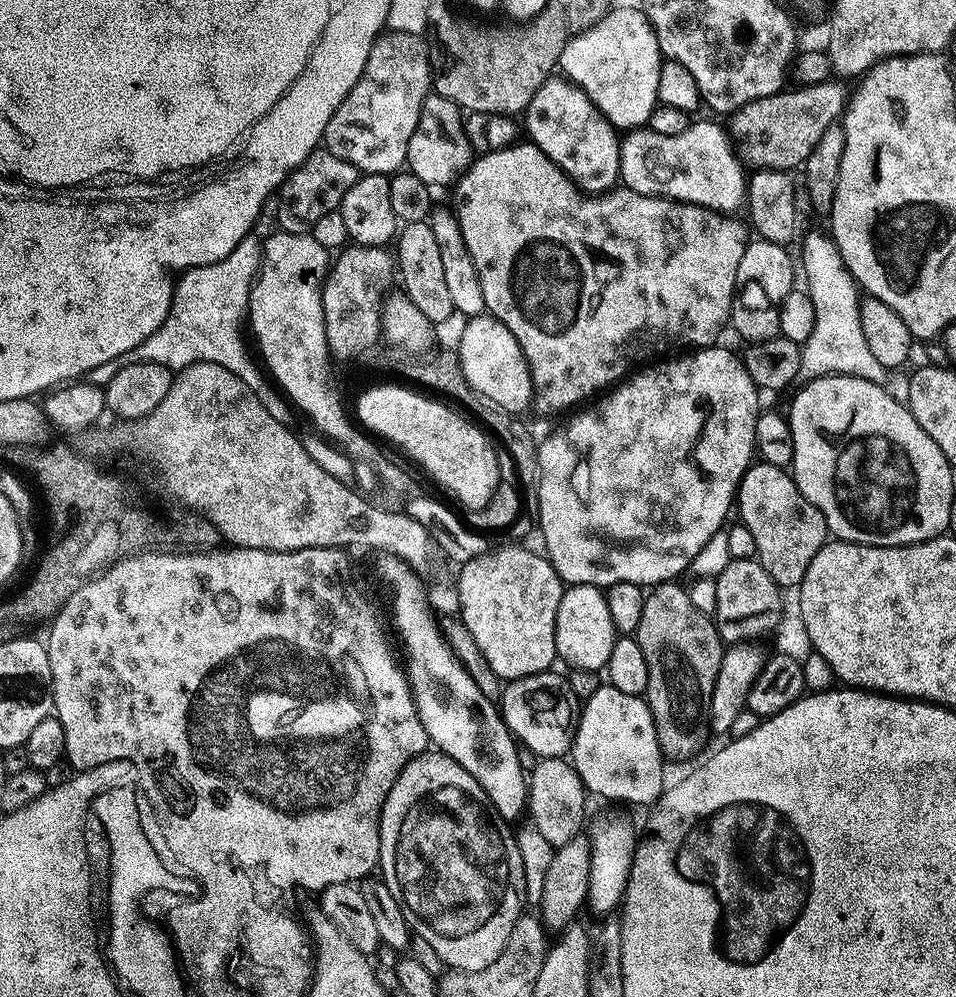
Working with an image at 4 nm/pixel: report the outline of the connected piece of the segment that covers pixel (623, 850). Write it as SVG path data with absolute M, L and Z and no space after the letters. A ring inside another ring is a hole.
M600 812L593 820L591 817L586 828L586 835L590 850L586 904L589 909L592 907L598 915L602 916L601 918L604 918L621 907L624 891L630 878L630 866L634 862L638 835L636 836L636 828L632 825L631 818L623 816L620 812Z

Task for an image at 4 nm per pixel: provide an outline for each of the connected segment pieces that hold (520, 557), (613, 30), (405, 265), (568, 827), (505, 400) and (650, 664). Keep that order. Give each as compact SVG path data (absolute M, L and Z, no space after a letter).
M500 548L497 552L496 549L489 550L478 558L463 561L459 565L460 577L454 580L460 599L459 619L470 630L494 674L504 682L547 672L555 665L552 663L558 660L554 626L558 618L558 602L562 602L566 585L547 555L537 552L531 552L528 548Z
M612 6L600 21L569 38L560 55L558 68L592 99L613 128L631 130L645 127L657 106L661 63L662 53L656 32L643 11L636 6Z
M428 220L403 225L394 241L395 267L398 269L398 280L402 285L403 295L409 296L418 306L419 312L432 323L441 326L454 316L456 307L446 287L446 277L442 266L442 257L434 230Z
M540 758L527 781L526 812L529 817L532 815L530 824L537 828L539 834L555 849L581 835L586 824L586 816L584 820L586 789L571 763L564 758Z
M490 314L469 316L463 323L464 329L460 332L458 355L466 382L470 382L470 386L474 390L478 390L478 394L482 394L485 401L502 406L510 413L521 414L520 412L524 411L527 406L529 408L534 397L532 394L532 375L528 370L526 358L518 346L518 338L514 338L514 334L510 334L510 330L506 330L504 323L501 320L495 320Z
M676 582L658 584L645 595L642 622L638 622L638 630L634 634L638 646L642 646L643 656L646 657L648 709L654 718L661 753L669 761L690 759L710 737L710 698L714 694L714 682L726 651L717 621L702 614L702 610L698 610L694 602L690 602L687 591L683 587L680 589L678 585Z

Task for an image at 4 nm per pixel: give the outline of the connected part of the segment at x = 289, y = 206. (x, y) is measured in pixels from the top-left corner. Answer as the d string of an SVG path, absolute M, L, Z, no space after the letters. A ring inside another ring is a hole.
M317 150L310 153L280 184L280 201L276 204L276 220L280 224L277 225L286 232L311 233L312 224L318 222L322 214L339 209L342 198L346 198L346 190L350 190L361 175L360 169L349 160L338 158L333 152Z

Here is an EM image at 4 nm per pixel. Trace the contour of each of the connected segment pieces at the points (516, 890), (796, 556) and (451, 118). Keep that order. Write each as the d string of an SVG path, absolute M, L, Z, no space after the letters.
M425 750L421 756L410 760L402 770L402 774L398 774L394 786L390 786L390 794L386 794L386 802L380 811L378 872L385 886L390 890L390 894L394 894L409 929L415 935L426 938L426 942L434 948L434 954L438 954L438 958L444 966L458 972L486 970L486 966L490 966L490 962L494 962L494 958L498 958L498 954L502 954L518 918L525 911L522 854L519 853L519 846L516 844L516 832L513 825L504 820L502 814L498 814L494 802L490 802L486 790L482 790L482 786L478 786L478 782L474 782L472 775L462 766L458 766L458 762L454 762L454 758L450 758L445 752L439 750Z
M765 462L753 463L744 471L738 489L738 512L739 508L739 523L744 524L754 537L756 559L760 561L766 574L770 574L770 578L774 578L774 582L782 590L799 589L802 578L806 578L806 570L810 570L810 562L814 562L814 554L818 554L818 550L829 543L830 533L826 518L822 518L822 514L805 498L802 490L798 490L796 481L783 467Z
M435 94L428 95L420 107L420 121L408 143L407 171L414 173L422 182L430 186L448 184L460 179L468 171L474 159L472 144L464 133L464 124L460 121L462 109L454 102Z

